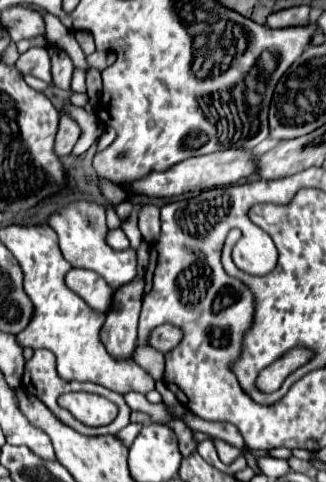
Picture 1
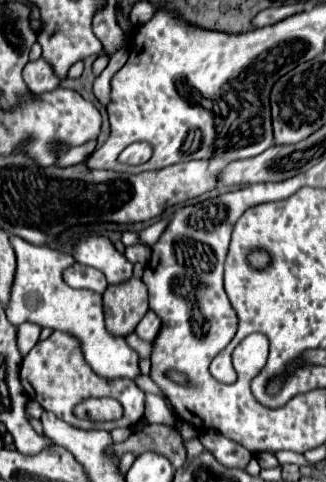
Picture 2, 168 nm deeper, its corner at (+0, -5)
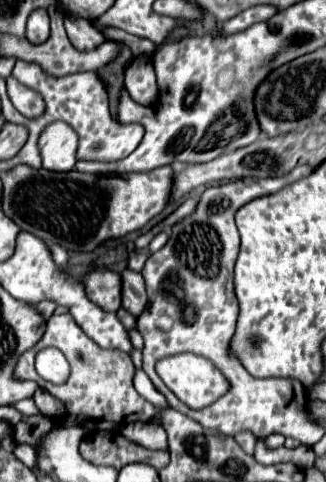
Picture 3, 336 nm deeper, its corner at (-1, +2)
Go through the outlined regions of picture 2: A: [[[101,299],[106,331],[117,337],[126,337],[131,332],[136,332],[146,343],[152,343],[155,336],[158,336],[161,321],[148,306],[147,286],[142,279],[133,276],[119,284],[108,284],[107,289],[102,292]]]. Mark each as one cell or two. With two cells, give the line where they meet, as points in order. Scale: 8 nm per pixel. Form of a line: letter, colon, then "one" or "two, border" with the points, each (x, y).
A: two, border (149, 308), (134, 327), (134, 331)

